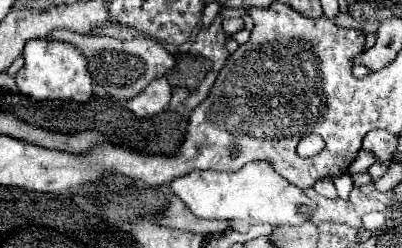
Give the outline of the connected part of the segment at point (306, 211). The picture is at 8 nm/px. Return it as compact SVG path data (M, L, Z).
M252 161L236 173L192 171L186 177L174 179L170 189L196 217L202 219L244 221L250 225L302 225L310 221L314 213L314 203L306 197L306 193L278 175L268 161Z

